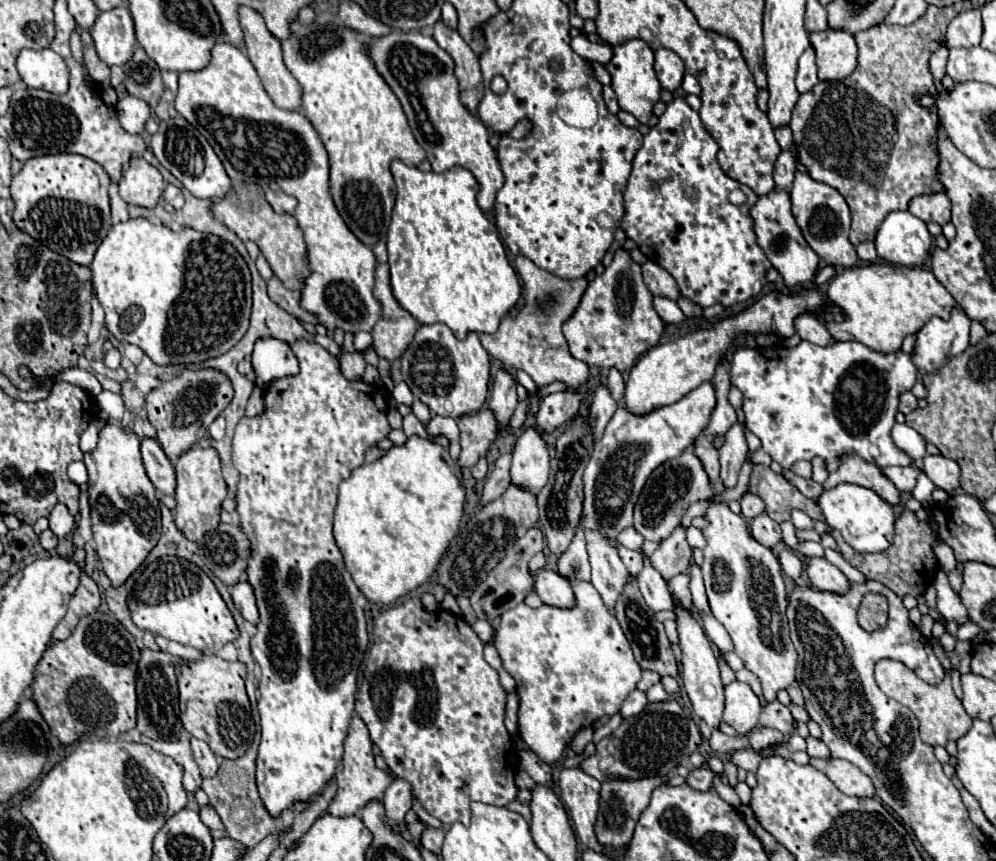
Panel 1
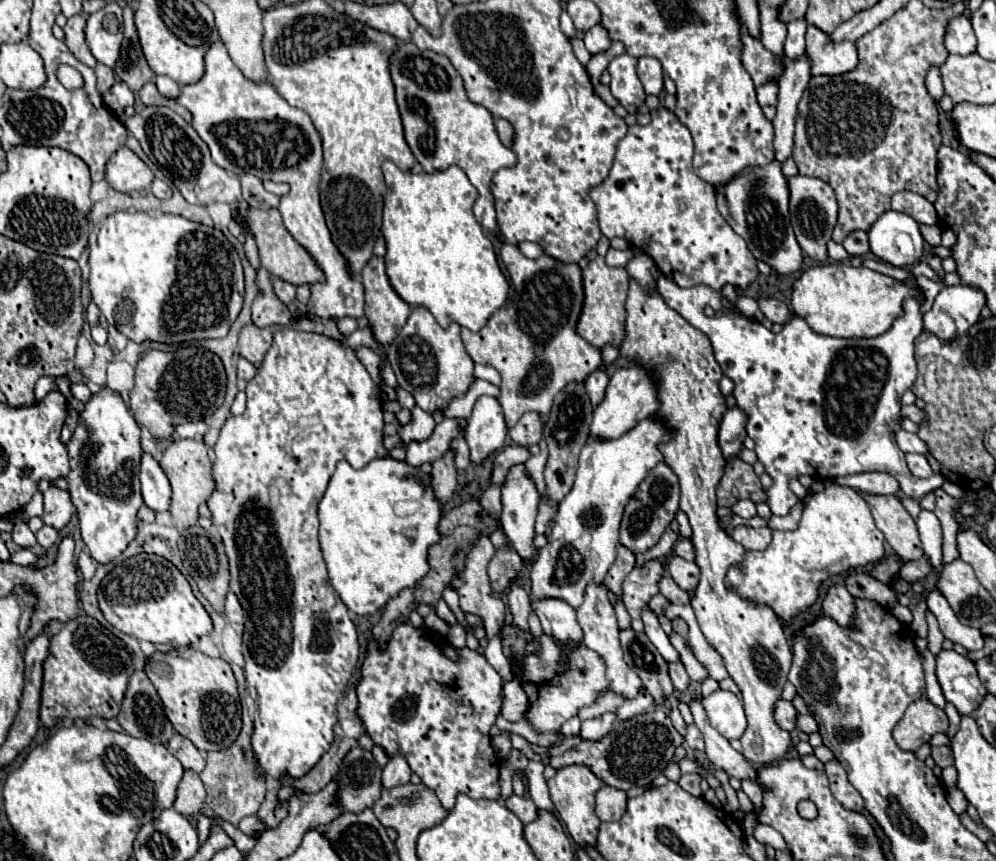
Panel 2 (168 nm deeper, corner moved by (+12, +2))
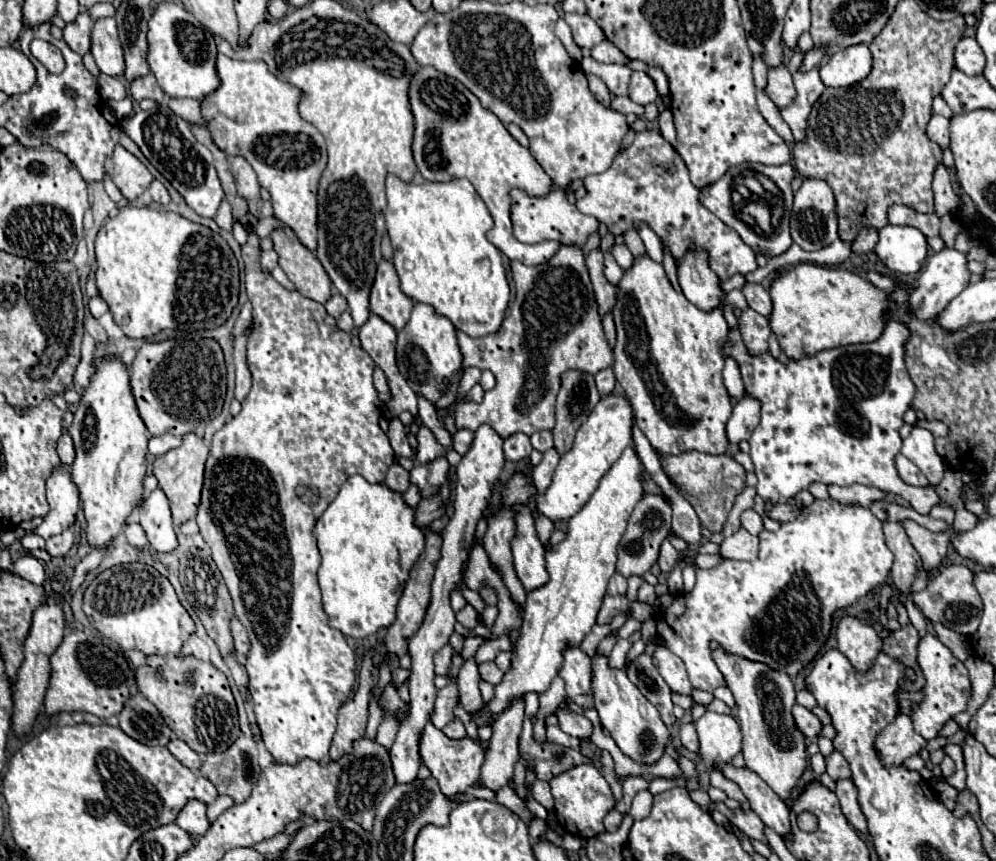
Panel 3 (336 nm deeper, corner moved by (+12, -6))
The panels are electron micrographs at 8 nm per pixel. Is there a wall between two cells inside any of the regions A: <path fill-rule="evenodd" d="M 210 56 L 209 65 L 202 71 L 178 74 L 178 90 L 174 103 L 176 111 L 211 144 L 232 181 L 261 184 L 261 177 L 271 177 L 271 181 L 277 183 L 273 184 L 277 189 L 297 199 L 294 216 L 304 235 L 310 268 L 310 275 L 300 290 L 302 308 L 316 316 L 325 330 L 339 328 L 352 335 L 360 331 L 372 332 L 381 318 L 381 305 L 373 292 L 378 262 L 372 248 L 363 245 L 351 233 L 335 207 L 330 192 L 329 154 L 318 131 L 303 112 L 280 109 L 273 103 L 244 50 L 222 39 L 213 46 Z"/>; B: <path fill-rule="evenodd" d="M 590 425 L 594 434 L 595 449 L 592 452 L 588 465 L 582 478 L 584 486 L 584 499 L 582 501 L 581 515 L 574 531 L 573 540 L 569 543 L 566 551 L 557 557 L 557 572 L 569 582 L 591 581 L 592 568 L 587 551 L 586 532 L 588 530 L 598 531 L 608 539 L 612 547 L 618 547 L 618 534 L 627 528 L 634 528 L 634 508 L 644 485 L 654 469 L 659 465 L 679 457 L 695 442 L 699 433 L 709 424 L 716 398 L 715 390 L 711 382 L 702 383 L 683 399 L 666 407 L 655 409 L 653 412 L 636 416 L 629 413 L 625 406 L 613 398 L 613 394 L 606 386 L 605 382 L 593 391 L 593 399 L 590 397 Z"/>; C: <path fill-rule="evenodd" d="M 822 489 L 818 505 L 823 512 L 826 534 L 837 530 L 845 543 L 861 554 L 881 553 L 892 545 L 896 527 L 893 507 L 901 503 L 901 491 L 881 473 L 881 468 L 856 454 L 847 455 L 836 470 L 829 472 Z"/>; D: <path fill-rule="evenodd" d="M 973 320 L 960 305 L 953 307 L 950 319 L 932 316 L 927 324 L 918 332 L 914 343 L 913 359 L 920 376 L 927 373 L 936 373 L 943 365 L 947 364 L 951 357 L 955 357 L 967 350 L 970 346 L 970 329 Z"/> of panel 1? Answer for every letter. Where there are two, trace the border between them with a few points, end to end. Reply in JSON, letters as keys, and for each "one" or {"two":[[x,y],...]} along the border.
{"A":"one","B":{"two":[[620,404],[604,427],[600,438],[595,441]]},"C":{"two":[[824,492],[840,483],[858,484],[871,488],[892,507]]},"D":"one"}

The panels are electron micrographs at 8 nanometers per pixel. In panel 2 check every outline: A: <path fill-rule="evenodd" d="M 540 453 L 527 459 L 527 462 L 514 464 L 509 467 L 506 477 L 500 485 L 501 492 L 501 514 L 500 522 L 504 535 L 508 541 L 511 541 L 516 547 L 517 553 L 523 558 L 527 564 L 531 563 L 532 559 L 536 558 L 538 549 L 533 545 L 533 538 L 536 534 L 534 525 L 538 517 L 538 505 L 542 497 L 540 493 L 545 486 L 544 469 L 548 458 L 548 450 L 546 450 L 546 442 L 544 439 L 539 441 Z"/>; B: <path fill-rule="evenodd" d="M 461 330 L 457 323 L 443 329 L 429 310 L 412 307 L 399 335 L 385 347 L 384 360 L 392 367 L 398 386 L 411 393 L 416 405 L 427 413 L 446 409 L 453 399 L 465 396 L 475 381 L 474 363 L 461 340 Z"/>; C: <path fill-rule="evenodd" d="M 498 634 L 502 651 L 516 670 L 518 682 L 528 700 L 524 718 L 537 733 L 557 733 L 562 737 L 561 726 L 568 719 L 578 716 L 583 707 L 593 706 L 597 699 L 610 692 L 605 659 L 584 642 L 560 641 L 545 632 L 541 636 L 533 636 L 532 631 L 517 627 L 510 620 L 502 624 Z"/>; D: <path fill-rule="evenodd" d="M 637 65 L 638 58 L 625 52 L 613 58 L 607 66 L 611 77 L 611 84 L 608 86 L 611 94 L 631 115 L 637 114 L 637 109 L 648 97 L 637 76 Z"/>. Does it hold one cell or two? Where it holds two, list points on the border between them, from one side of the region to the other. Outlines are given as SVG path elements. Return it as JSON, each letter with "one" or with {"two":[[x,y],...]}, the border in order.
{"A":{"two":[[525,464],[526,470],[535,483],[539,494]]},"B":"one","C":"one","D":"one"}

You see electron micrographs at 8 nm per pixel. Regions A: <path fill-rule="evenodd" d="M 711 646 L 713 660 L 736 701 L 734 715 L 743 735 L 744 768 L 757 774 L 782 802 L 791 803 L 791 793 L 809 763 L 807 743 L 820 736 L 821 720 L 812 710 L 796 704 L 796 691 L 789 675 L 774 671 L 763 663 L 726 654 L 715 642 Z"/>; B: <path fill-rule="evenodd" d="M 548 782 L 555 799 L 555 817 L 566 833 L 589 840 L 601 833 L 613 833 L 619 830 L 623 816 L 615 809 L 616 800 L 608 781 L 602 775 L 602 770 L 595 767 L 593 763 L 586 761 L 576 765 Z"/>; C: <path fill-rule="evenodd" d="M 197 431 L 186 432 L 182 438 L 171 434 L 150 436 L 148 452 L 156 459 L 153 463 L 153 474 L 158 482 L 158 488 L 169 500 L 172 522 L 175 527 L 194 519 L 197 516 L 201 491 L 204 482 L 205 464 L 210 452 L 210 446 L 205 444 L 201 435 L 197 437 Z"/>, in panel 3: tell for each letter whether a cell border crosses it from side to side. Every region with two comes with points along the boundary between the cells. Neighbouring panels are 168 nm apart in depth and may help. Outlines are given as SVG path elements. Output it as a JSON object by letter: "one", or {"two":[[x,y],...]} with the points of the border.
{"A":{"two":[[796,704],[791,708],[791,714],[794,723],[807,741]]},"B":{"two":[[614,808],[603,818],[605,831]]},"C":{"two":[[182,438],[175,447],[156,457]]}}

